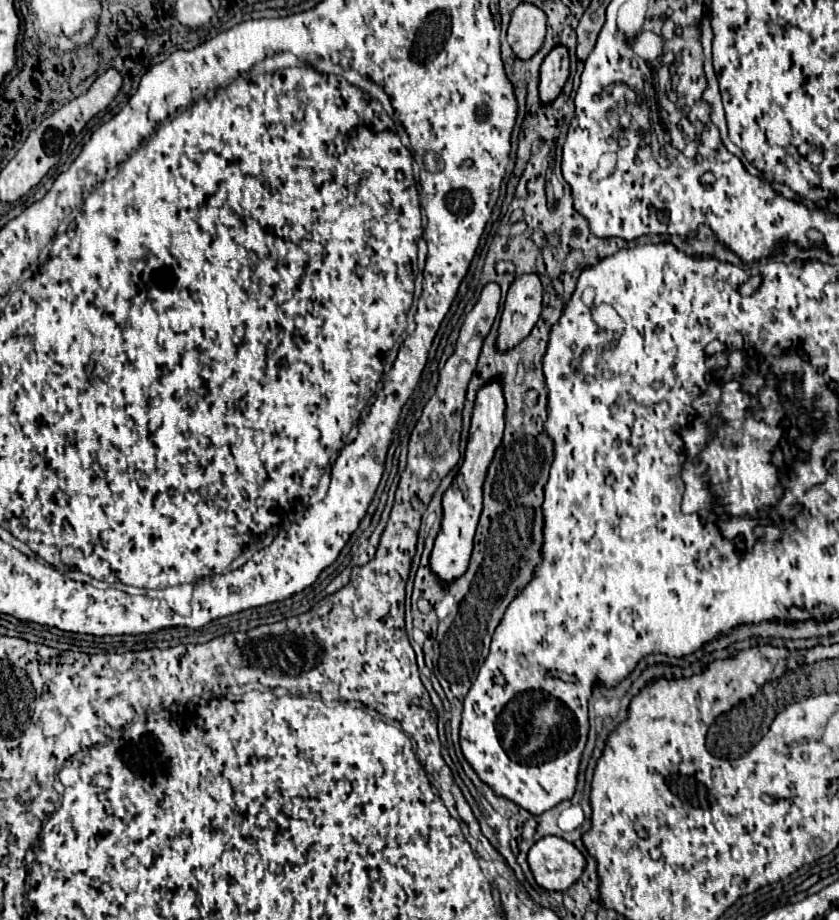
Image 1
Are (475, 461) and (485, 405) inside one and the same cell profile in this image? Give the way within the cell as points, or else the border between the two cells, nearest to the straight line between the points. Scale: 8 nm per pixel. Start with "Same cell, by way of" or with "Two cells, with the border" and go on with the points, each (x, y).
Same cell, by way of (481, 457)

